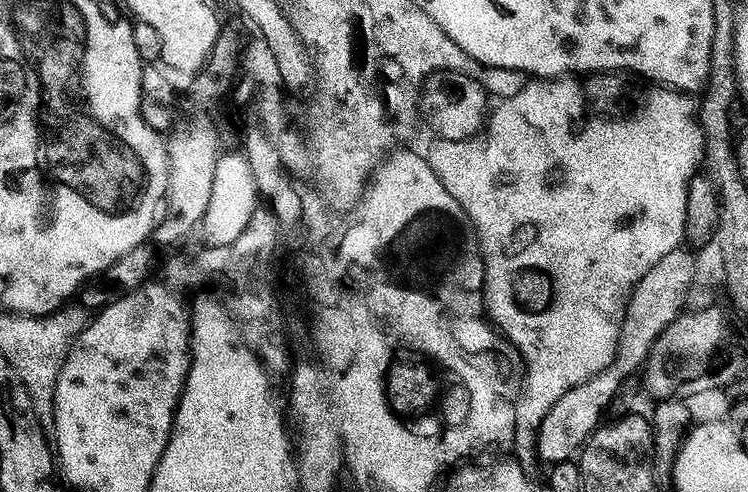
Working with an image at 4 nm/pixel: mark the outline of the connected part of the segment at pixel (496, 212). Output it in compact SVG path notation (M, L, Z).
M529 79L522 86L522 90L514 94L514 98L499 101L495 105L494 111L487 117L483 131L470 140L447 141L445 148L448 149L445 150L444 156L434 160L435 170L442 186L450 190L450 194L467 214L468 223L472 225L480 241L483 255L492 264L496 263L508 275L508 280L512 283L512 296L516 299L516 313L505 322L503 331L507 339L515 344L522 357L522 387L519 390L514 414L514 455L516 454L520 459L520 464L524 468L537 463L536 434L547 411L558 402L562 394L574 390L574 386L598 374L598 370L602 370L614 358L620 331L624 329L624 322L630 315L638 289L656 271L668 254L681 247L680 240L685 239L686 190L704 159L704 131L700 129L698 104L689 93L656 86L645 95L639 109L627 118L605 118L603 115L593 114L590 111L588 105L584 103L583 87L572 80L575 79Z

